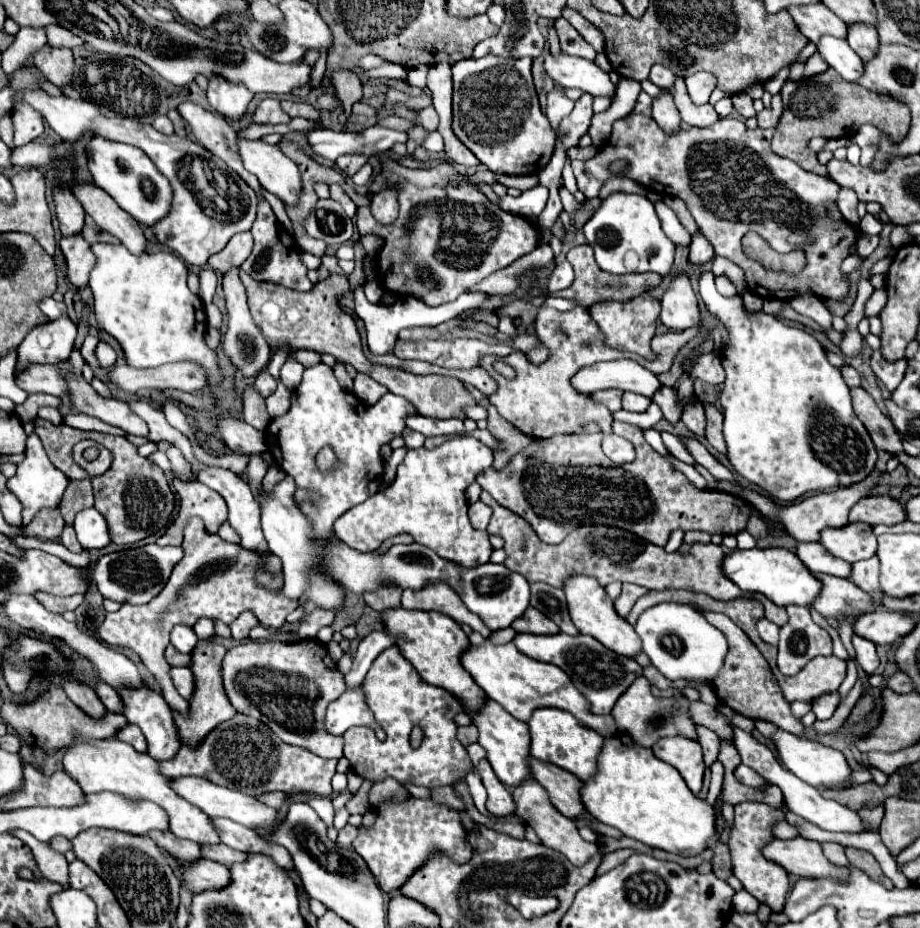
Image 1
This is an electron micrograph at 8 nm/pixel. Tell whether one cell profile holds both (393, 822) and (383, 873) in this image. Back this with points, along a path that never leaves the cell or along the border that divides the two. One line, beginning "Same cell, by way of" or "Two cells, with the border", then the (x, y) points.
Same cell, by way of (389, 848)

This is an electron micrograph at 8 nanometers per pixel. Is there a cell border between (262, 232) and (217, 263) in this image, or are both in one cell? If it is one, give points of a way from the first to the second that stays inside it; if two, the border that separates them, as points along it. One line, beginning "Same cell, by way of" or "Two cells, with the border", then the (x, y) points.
Two cells, with the border (240, 269), (241, 266), (246, 262), (246, 259), (248, 259), (248, 257), (251, 255), (251, 252), (253, 251), (253, 237), (251, 232)

